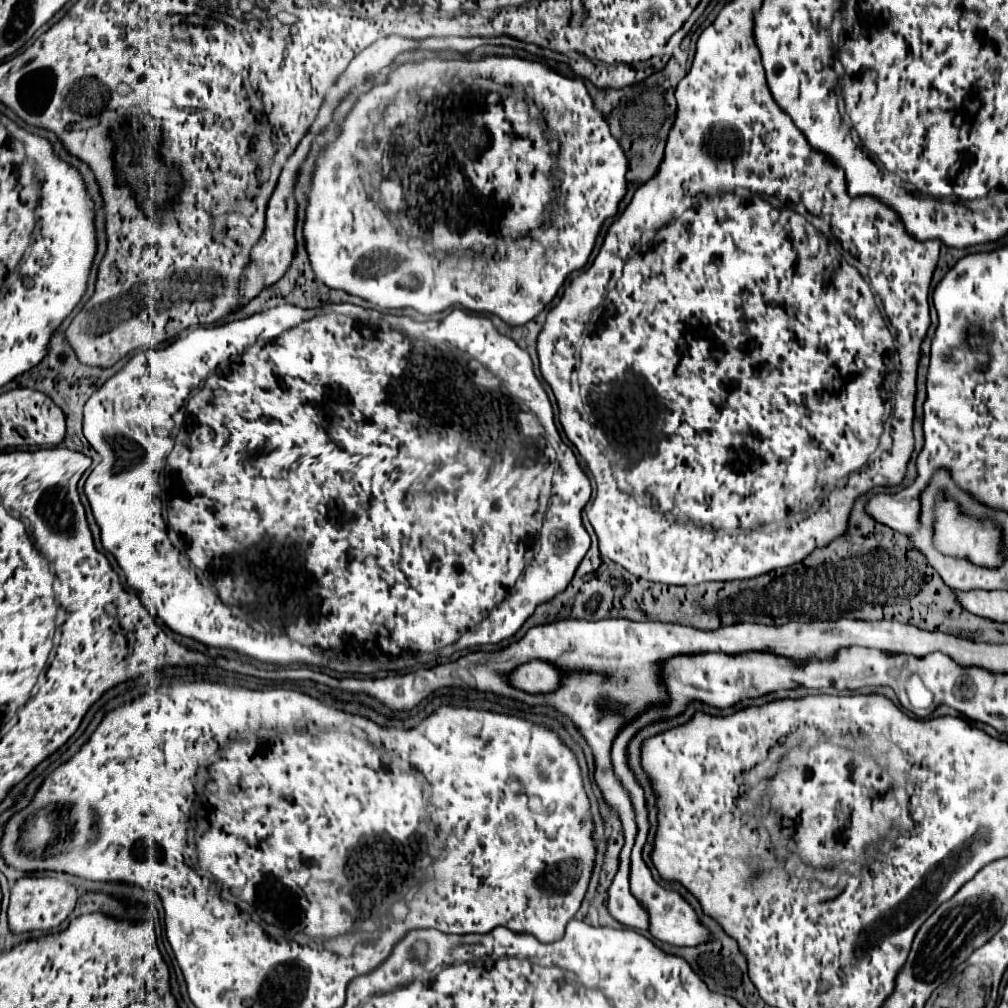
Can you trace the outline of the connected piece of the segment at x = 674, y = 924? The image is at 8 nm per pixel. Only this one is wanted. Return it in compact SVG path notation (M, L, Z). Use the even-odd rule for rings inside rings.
M640 814L636 824L638 824L638 834L636 834L636 842L632 846L632 854L630 854L630 890L632 890L634 898L644 906L644 910L648 910L650 934L662 942L672 944L672 946L696 946L700 942L706 942L710 938L708 930L698 922L698 916L692 910L692 906L678 892L664 890L654 882L650 870L646 868L646 864L642 860L642 846L644 846L646 834L648 834L648 822Z

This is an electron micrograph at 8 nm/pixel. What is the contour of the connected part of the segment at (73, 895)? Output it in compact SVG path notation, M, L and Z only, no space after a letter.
M24 874L20 880L12 884L10 890L10 908L8 908L8 922L12 932L52 932L62 922L68 920L72 908L76 906L78 892L68 880L66 874Z

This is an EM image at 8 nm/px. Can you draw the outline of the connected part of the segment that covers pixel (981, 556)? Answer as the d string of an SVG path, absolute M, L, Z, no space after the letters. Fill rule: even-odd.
M938 494L936 500L936 548L950 556L966 556L978 566L1000 566L1000 528L990 520L974 520L958 510L958 506L946 498L946 494Z

